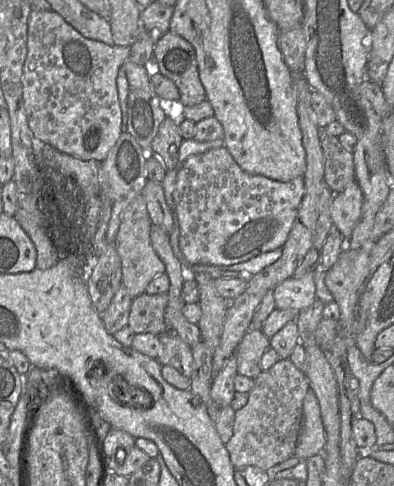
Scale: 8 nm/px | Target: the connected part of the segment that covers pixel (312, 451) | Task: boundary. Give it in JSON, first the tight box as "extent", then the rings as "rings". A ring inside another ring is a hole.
{"extent":[295,390,326,461],"rings":[[[308,390],[303,401],[303,417],[297,439],[295,457],[300,461],[319,455],[326,444],[320,406],[315,393]]]}

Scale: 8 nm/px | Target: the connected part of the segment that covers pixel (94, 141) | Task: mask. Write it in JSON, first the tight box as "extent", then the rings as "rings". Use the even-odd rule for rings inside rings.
{"extent":[22,11,130,162],"rings":[[[31,11],[22,88],[35,141],[81,160],[102,162],[122,133],[116,80],[130,50],[83,37],[54,11]]]}

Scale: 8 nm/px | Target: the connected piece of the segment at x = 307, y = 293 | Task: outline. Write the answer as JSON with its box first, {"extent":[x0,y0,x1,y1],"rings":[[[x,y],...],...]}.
{"extent":[274,273,316,311],"rings":[[[314,273],[301,278],[288,278],[274,289],[277,309],[300,311],[310,306],[316,299]]]}

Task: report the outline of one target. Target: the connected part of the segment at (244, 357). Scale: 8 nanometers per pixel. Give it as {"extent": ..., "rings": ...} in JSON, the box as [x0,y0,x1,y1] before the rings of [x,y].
{"extent":[235,329,269,378],"rings":[[[249,329],[235,351],[238,374],[257,378],[262,372],[260,361],[268,347],[269,339],[261,330]]]}

